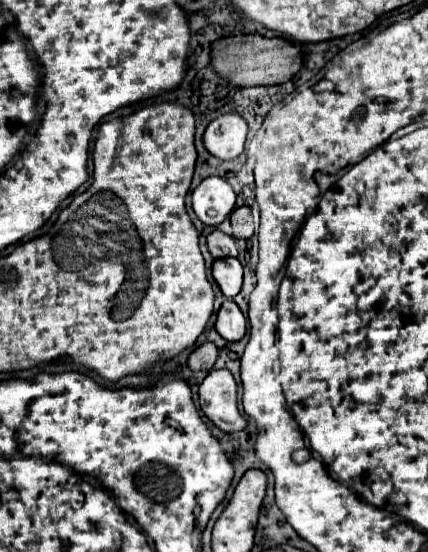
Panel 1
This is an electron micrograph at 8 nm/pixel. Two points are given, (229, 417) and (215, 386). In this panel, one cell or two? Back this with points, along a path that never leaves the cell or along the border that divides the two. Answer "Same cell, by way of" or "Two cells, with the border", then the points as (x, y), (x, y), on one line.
Same cell, by way of (222, 402)

